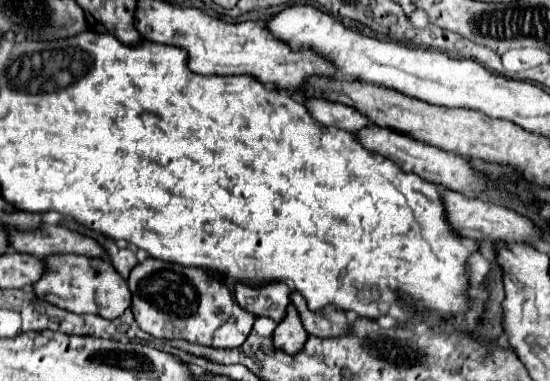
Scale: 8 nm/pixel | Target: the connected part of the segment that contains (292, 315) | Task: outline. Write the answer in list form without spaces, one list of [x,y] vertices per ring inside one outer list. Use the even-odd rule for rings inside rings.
[[[288,304],[286,308],[286,316],[282,318],[282,322],[276,326],[274,334],[274,346],[286,354],[296,354],[304,348],[304,342],[308,338],[302,322],[300,322],[300,316],[296,312],[296,308],[292,304]]]

